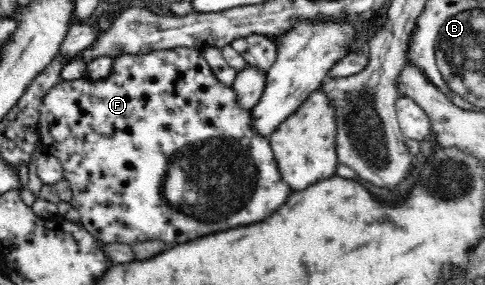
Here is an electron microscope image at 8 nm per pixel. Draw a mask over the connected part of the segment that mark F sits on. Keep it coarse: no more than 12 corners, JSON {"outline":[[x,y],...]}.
{"outline":[[197,48],[62,80],[37,132],[97,240],[181,244],[293,190]]}

